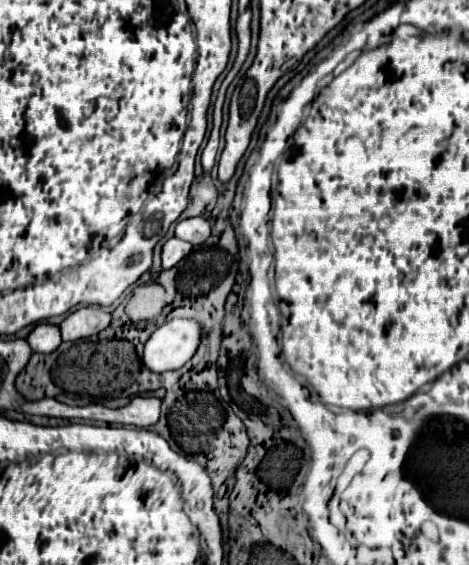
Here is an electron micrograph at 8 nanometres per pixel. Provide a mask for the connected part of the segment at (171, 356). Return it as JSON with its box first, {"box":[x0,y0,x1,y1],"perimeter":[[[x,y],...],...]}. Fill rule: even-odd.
{"box":[142,319,202,373],"perimeter":[[[172,319],[158,327],[144,345],[142,365],[152,373],[180,369],[198,347],[202,327],[190,319]]]}

